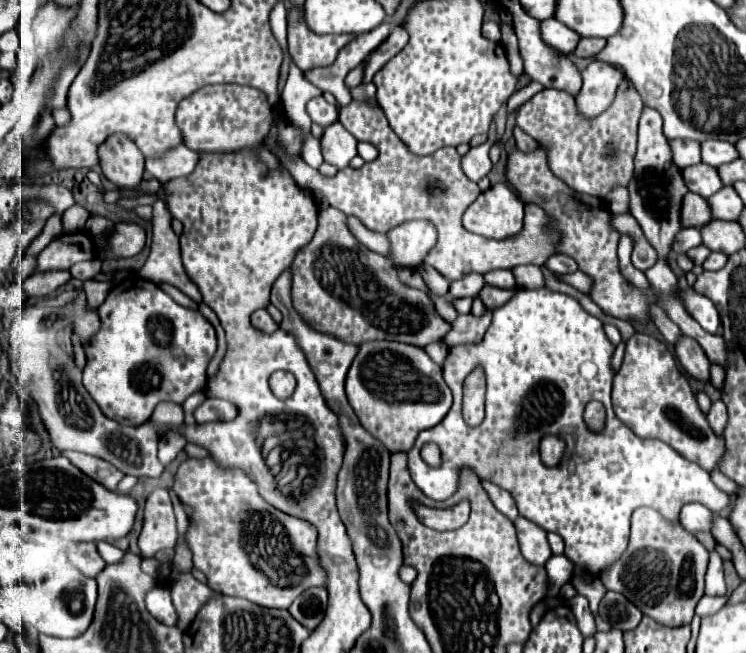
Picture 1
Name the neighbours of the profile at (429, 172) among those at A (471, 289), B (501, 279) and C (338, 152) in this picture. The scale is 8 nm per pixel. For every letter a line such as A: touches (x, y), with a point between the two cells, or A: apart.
A: touches (467, 274)
B: touches (497, 269)
C: touches (348, 130)

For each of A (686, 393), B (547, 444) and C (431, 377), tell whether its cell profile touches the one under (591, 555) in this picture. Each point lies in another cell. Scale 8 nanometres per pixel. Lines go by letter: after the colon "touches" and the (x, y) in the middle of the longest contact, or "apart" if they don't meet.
A: touches (650, 437)
B: touches (540, 452)
C: touches (447, 411)

